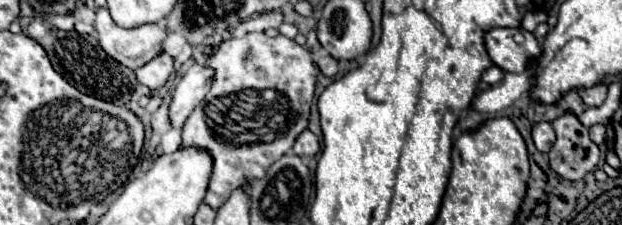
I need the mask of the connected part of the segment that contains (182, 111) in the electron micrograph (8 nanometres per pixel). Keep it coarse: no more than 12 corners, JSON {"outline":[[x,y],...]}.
{"outline":[[194,63],[176,85],[170,123],[182,129],[210,91],[212,69]]}

